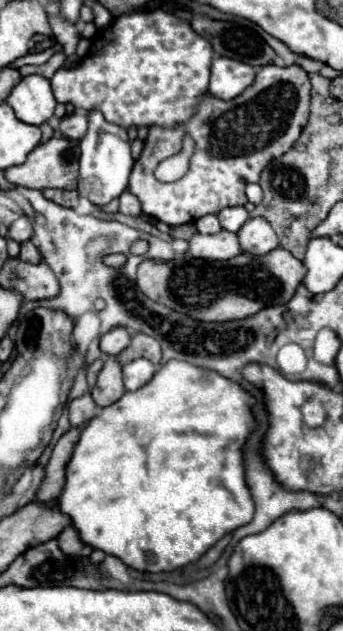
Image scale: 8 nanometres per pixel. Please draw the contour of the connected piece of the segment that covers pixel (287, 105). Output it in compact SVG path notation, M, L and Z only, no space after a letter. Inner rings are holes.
M268 64L258 68L254 82L234 100L218 100L204 94L194 116L174 128L152 126L140 158L134 162L126 192L140 198L144 214L180 226L196 222L206 214L218 214L226 206L242 206L248 202L246 184L258 182L260 172L276 158L286 154L298 140L308 122L310 78L300 66L280 68ZM184 136L192 136L196 150L190 158L188 172L170 184L154 178L156 166L182 150Z

